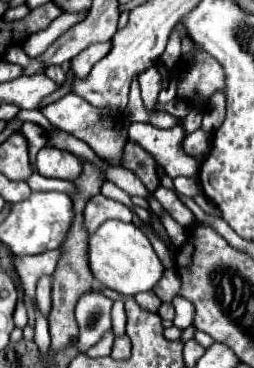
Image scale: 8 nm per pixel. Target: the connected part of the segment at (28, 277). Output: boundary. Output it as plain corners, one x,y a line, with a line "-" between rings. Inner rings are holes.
42,253
42,255
32,255
32,257
24,257
24,259
16,259
16,271
22,279
22,287
26,289
26,297
24,297
24,305
28,311
34,311
32,303
36,297
36,283
42,275
52,275
56,269
58,259
62,257
62,253

